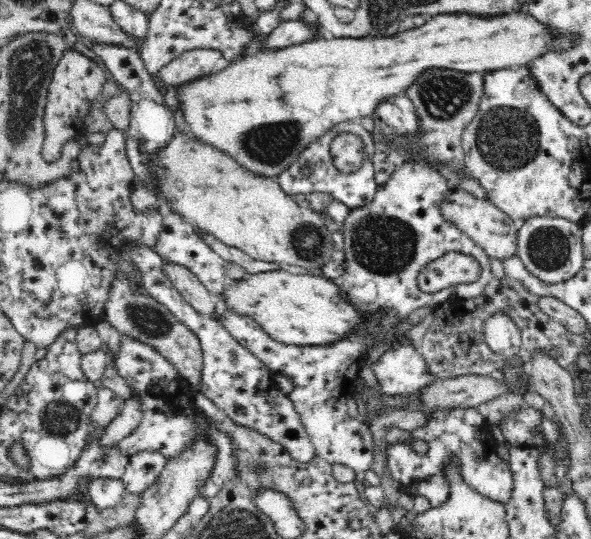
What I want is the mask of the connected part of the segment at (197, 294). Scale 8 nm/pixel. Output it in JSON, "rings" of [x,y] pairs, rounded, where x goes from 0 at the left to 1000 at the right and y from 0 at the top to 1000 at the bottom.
{"rings":[[[284,492],[277,495],[277,508],[284,519],[308,545],[308,551],[332,575],[332,579],[369,592],[365,584],[365,547],[355,544],[315,495],[305,492]]]}

